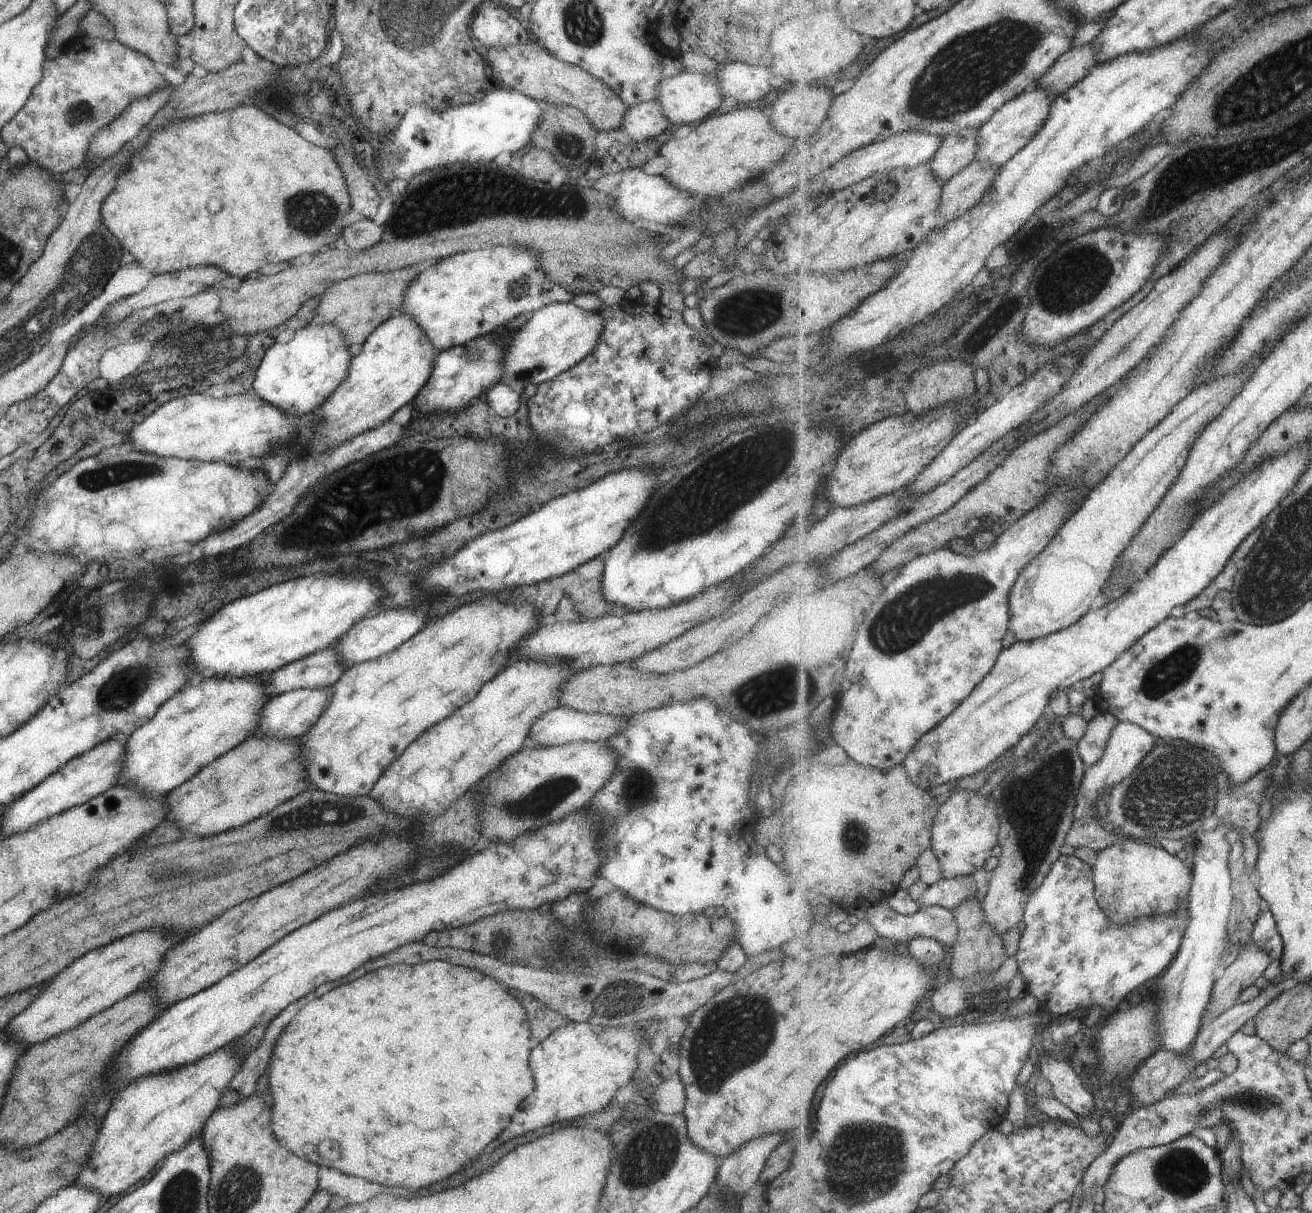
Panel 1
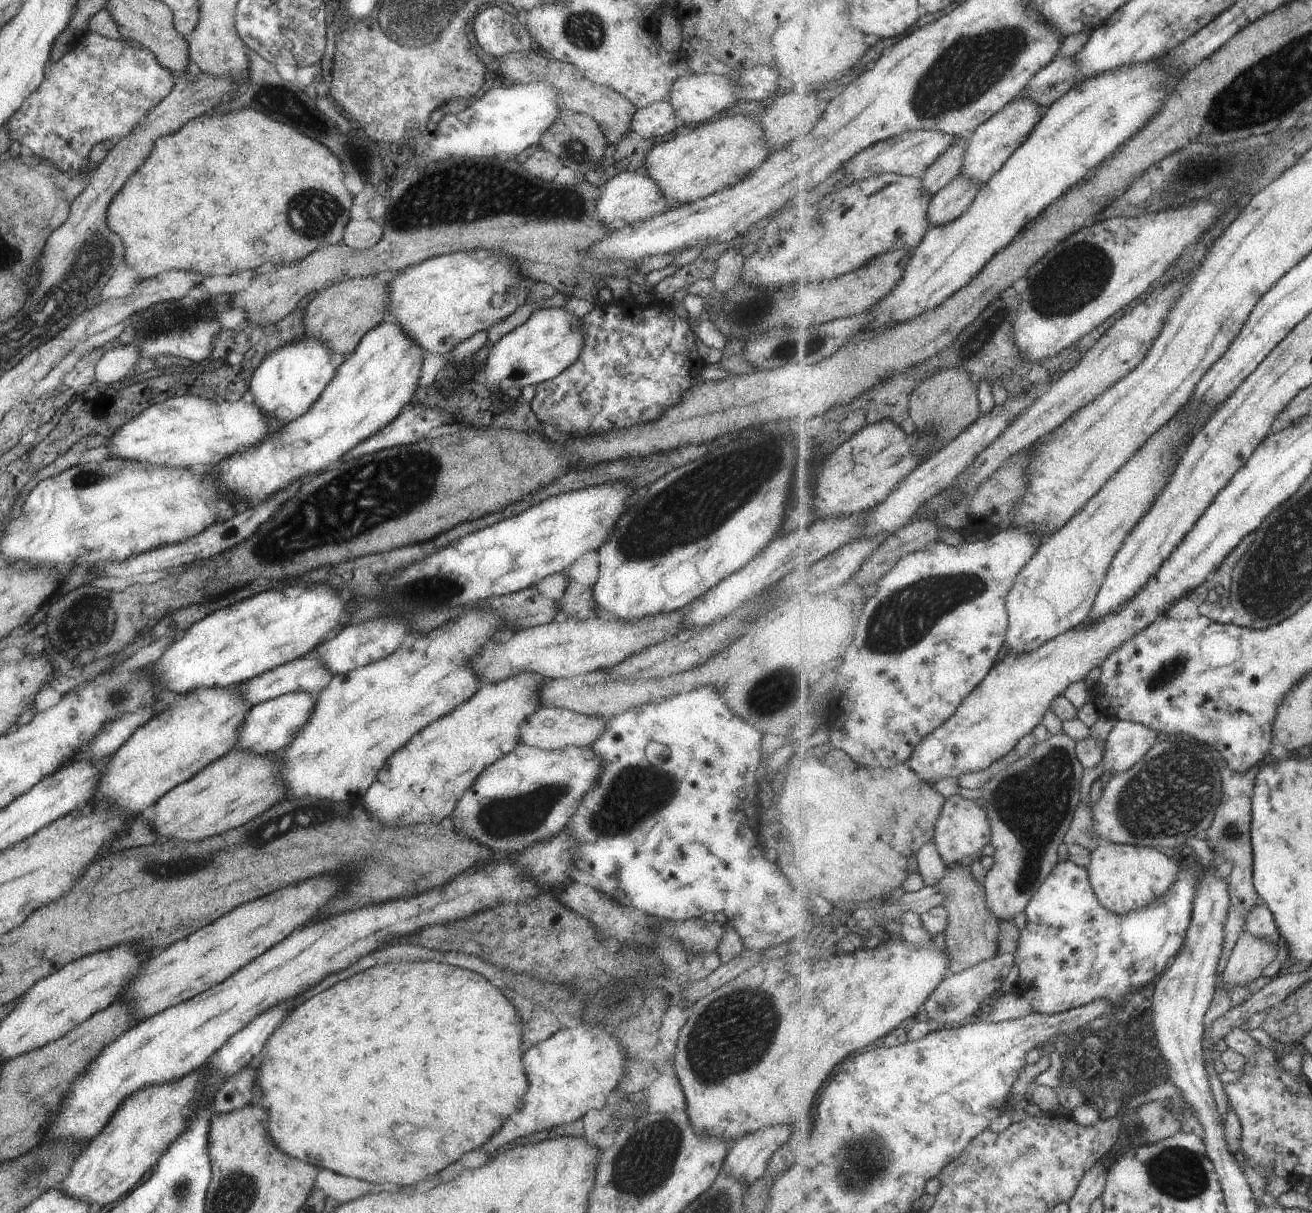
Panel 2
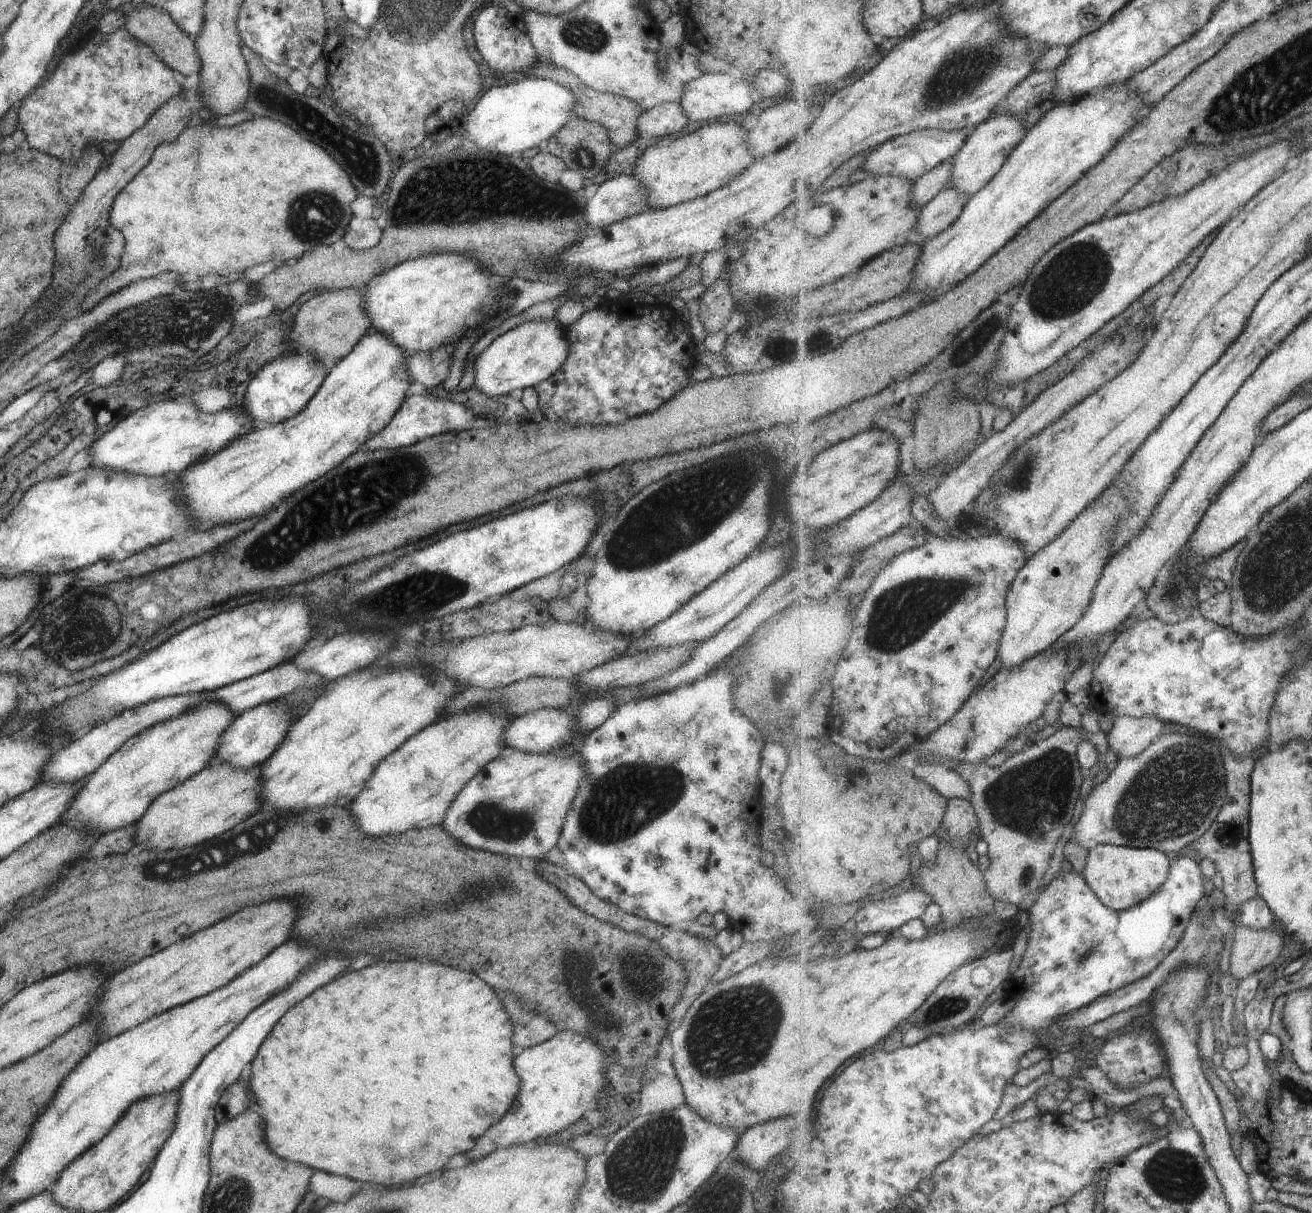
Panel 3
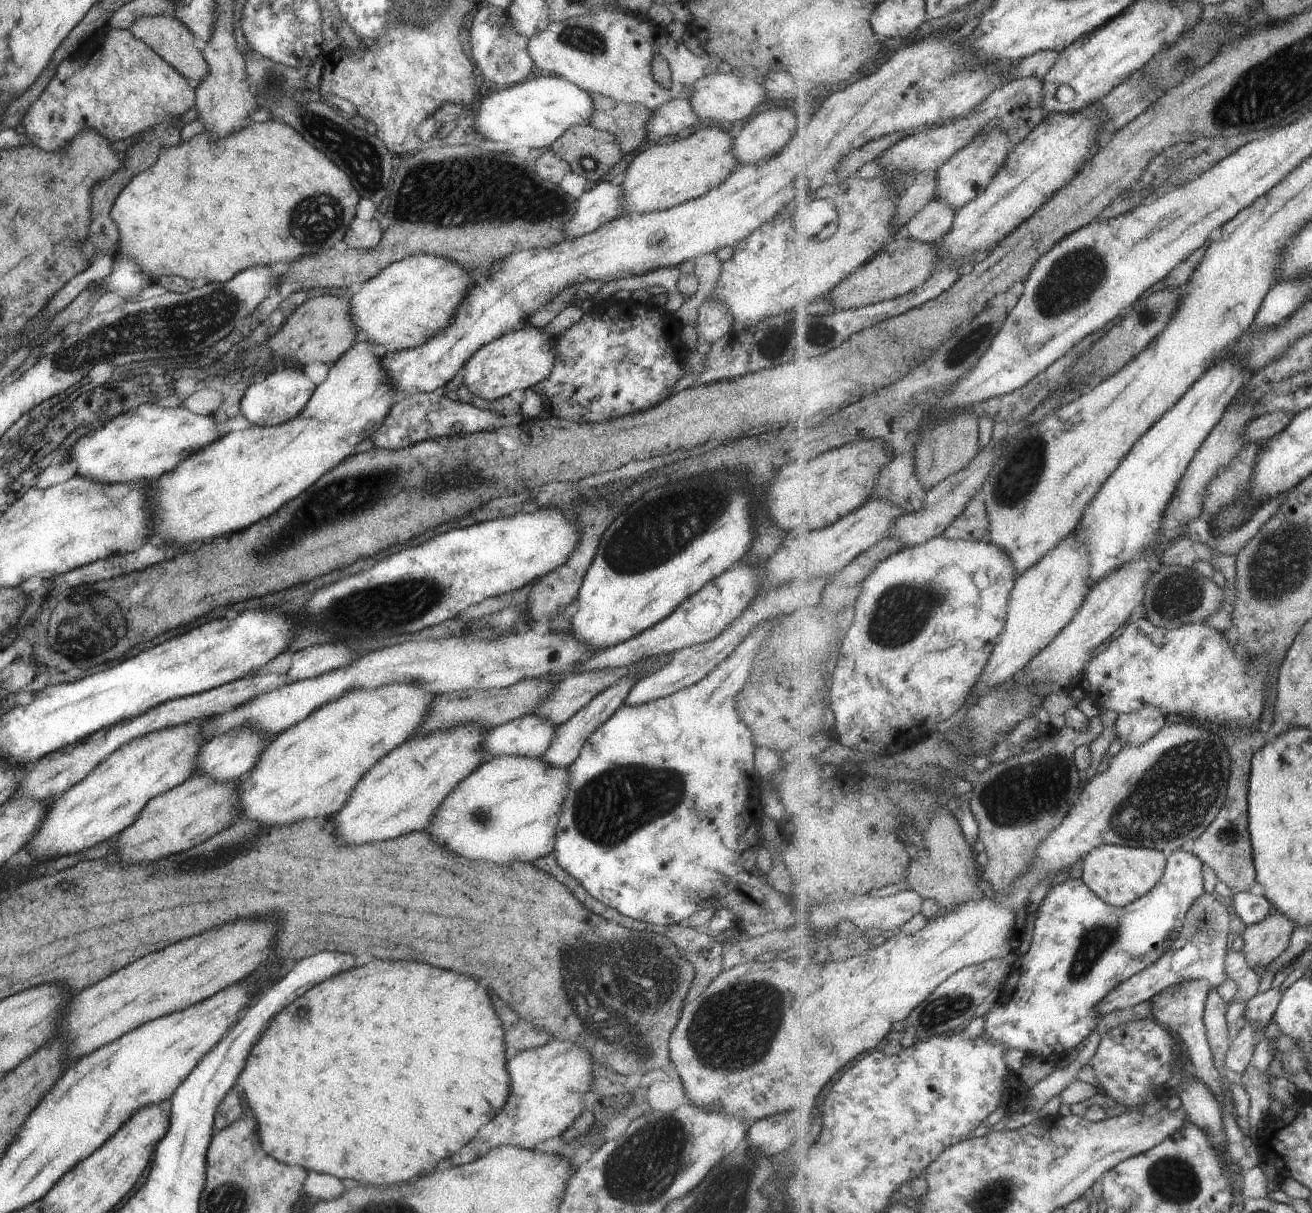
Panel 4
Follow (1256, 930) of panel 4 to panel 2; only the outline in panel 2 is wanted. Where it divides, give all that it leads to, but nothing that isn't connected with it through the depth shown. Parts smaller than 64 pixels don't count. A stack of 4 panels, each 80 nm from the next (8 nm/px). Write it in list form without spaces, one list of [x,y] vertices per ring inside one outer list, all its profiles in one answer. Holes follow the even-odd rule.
[[[1249,930],[1241,934],[1230,956],[1225,972],[1219,976],[1228,994],[1235,986],[1247,986],[1263,976],[1263,970],[1280,956],[1280,944],[1257,938]]]

